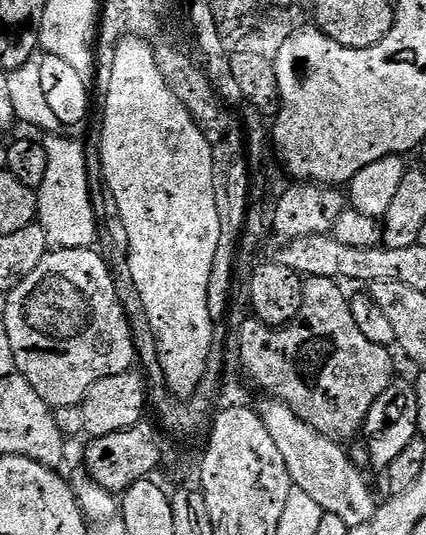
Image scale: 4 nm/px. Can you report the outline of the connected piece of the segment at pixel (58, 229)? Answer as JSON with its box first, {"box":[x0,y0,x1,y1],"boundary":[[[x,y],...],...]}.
{"box":[37,134,96,249],"boundary":[[[49,134],[43,140],[47,155],[46,172],[37,194],[37,220],[46,232],[51,248],[81,249],[95,244],[96,219],[90,199],[88,165],[80,142],[62,137],[63,134]]]}

